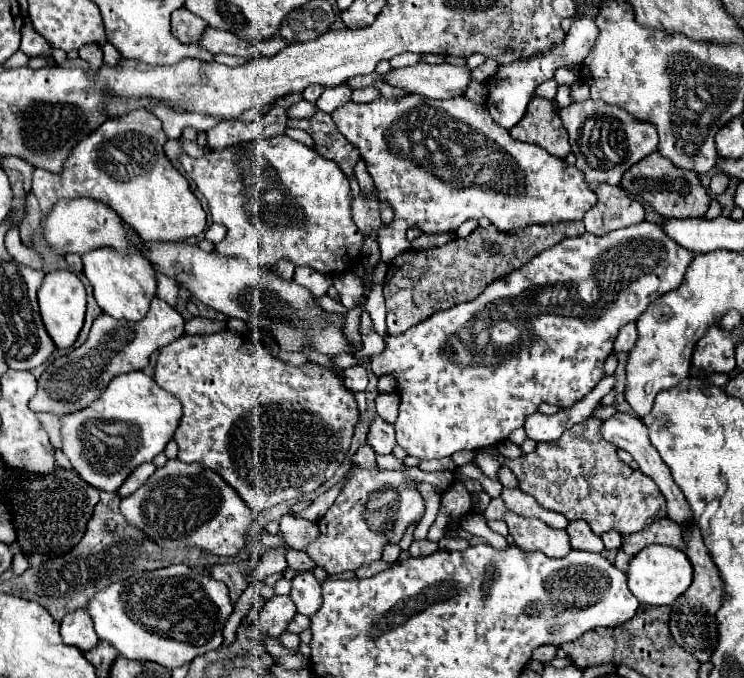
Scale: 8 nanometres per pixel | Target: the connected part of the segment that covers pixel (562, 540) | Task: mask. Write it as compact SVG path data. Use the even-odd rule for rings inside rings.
M494 498L484 512L486 520L504 520L520 550L540 550L550 558L562 558L572 548L564 530L550 528L538 518L524 518L506 508L502 498Z

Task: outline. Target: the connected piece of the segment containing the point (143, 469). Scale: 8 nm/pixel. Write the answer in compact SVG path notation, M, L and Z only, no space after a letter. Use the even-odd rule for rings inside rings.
M150 462L150 464L142 464L142 466L138 466L128 478L126 478L126 482L120 486L120 490L118 490L118 494L124 498L124 496L130 496L132 492L136 492L152 474L154 474L154 470L156 470L156 466Z

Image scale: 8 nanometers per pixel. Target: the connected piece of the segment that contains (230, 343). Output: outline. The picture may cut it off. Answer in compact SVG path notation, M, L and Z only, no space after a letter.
M226 330L204 336L184 334L162 348L154 380L178 396L184 406L184 416L174 434L178 458L182 462L200 462L222 474L254 512L262 512L284 500L296 500L332 478L350 448L358 422L354 394L344 390L344 384L330 368L314 362L294 368L270 356L264 344L254 344L250 338Z

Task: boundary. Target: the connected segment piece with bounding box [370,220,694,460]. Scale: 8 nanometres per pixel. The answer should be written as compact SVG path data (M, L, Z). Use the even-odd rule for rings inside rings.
M644 220L640 224L634 224L634 226L628 226L628 228L612 230L604 236L594 236L594 234L586 232L584 236L562 240L558 246L552 246L550 250L542 252L538 258L532 258L526 266L522 266L522 270L514 270L506 278L500 278L498 282L492 282L474 302L466 302L466 304L454 306L446 312L442 310L438 314L432 314L430 318L426 318L426 322L420 322L418 326L412 326L404 334L386 336L384 338L384 352L370 356L370 368L376 376L390 374L398 382L396 392L400 394L402 402L400 402L398 420L394 424L396 442L406 450L406 454L410 454L418 460L446 458L446 456L452 456L454 452L460 452L460 450L482 450L482 448L494 446L496 442L506 440L512 430L524 426L526 416L534 414L542 402L556 404L556 406L562 406L562 408L572 406L574 402L584 398L590 390L594 390L594 386L602 380L602 376L604 376L602 366L604 366L604 360L612 354L614 336L618 336L618 330L628 322L636 322L638 316L648 308L650 302L654 302L656 298L660 298L662 294L666 294L670 290L676 290L682 284L684 272L686 272L686 268L690 266L692 260L694 260L694 252L690 252L684 246L676 244L662 230L660 224L654 224L654 222L648 222L648 220Z

